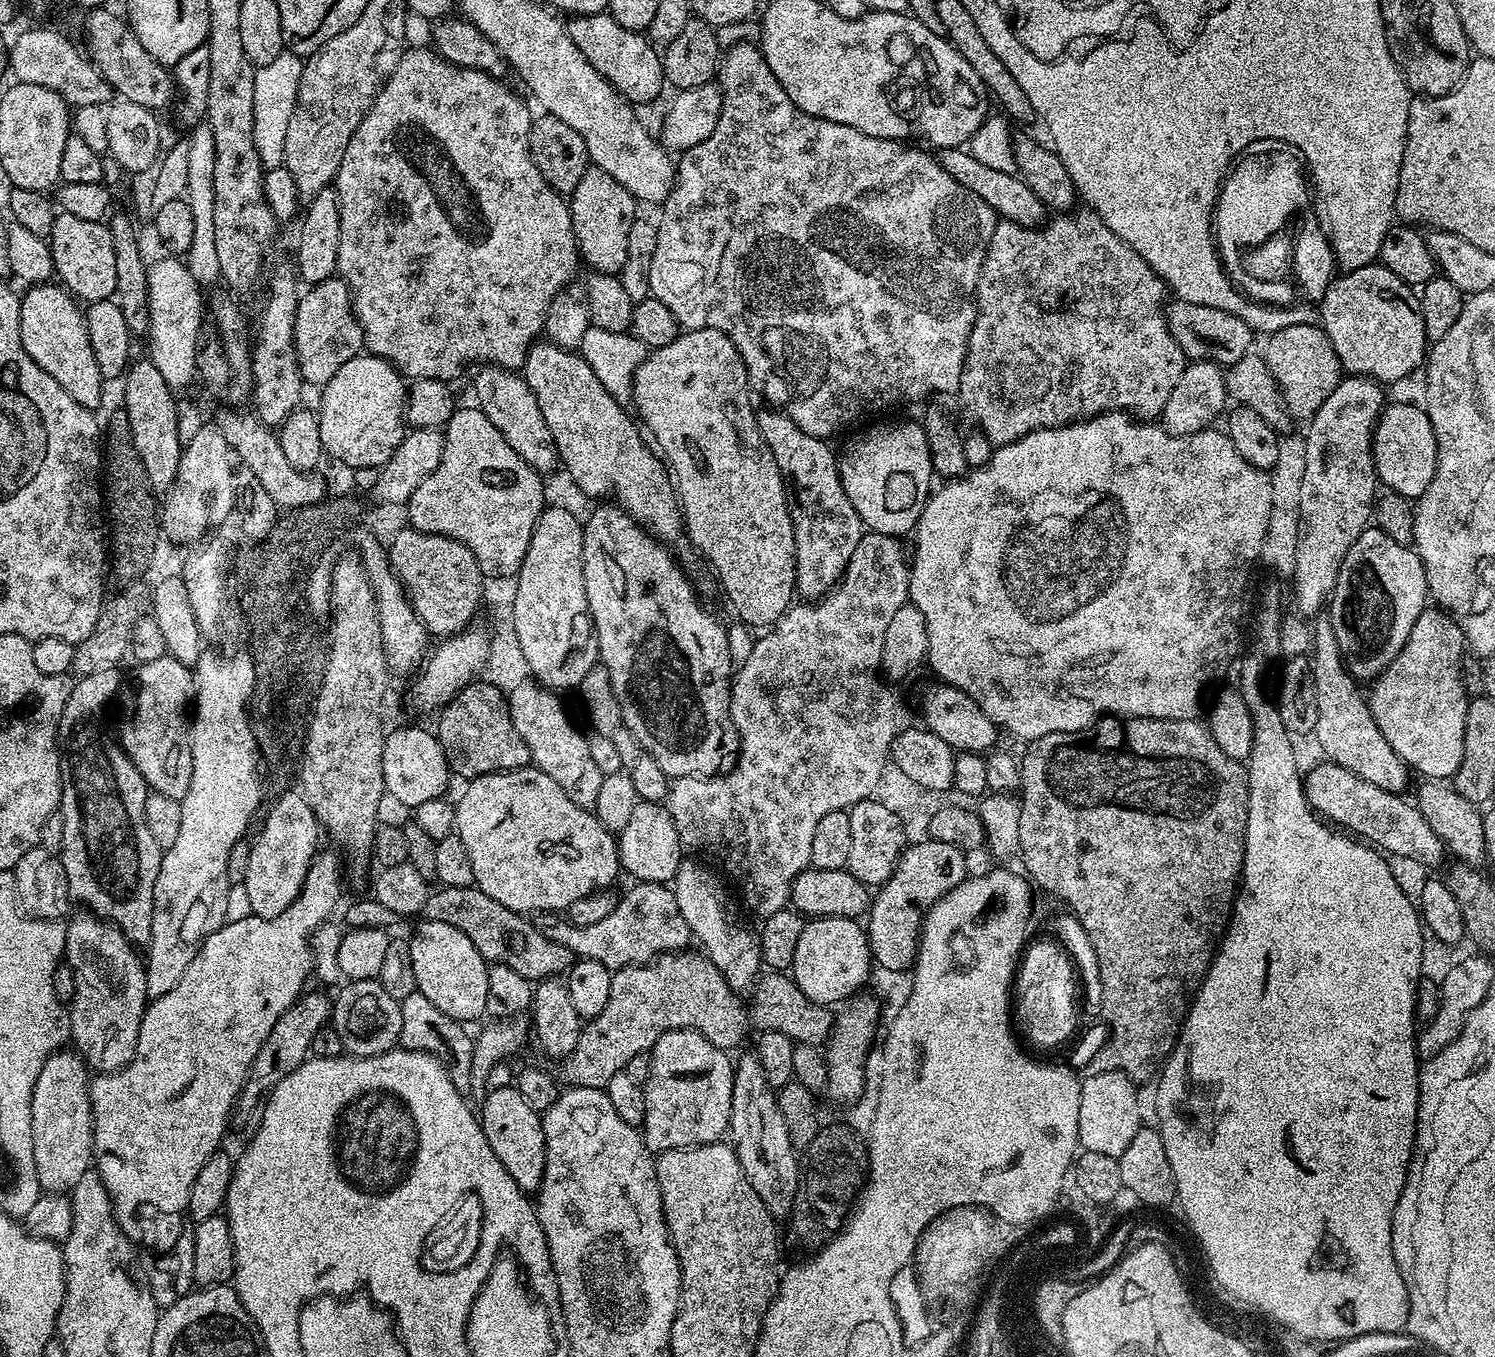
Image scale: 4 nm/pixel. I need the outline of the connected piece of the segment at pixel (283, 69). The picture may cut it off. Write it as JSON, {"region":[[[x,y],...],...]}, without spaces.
{"region":[[[283,51],[274,62],[259,65],[254,78],[254,146],[260,155],[260,163],[268,168],[279,168],[284,163],[286,129],[290,126],[290,114],[294,114],[298,86],[302,78],[304,60],[290,51]]]}

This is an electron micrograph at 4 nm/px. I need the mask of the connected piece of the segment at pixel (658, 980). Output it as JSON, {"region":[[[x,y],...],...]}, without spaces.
{"region":[[[690,951],[666,952],[646,964],[631,964],[613,971],[610,998],[606,998],[602,1014],[581,1027],[578,1046],[571,1056],[563,1061],[569,1085],[577,1088],[607,1089],[610,1078],[623,1072],[626,1062],[630,1062],[634,1054],[648,1052],[656,1045],[658,1038],[662,1038],[662,1034],[670,1030],[688,1028],[692,1032],[701,1032],[711,1044],[725,1050],[732,1050],[743,1038],[744,1031],[748,1028],[748,1016],[740,1005],[741,997],[730,987],[718,966],[714,966],[714,962],[708,959],[707,955]]]}

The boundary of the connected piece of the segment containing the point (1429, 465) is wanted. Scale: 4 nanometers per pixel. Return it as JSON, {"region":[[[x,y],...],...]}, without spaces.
{"region":[[[1385,403],[1372,430],[1372,457],[1376,479],[1387,491],[1409,498],[1420,497],[1430,486],[1436,469],[1436,439],[1427,411],[1418,406]]]}

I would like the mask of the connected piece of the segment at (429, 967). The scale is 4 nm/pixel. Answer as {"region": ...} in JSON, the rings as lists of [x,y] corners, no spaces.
{"region":[[[424,920],[410,936],[408,945],[410,962],[414,962],[416,990],[426,994],[442,1014],[461,1022],[485,1015],[489,965],[466,934],[444,922]]]}

